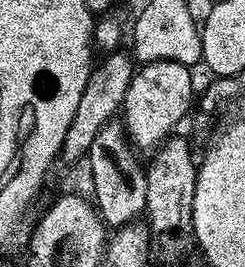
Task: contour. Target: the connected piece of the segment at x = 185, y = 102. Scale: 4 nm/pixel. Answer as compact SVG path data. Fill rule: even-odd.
M178 61L145 63L133 74L130 89L126 89L122 122L137 152L151 152L161 140L171 136L179 128L176 126L187 117L191 107L193 110L192 74L194 74L193 68Z

